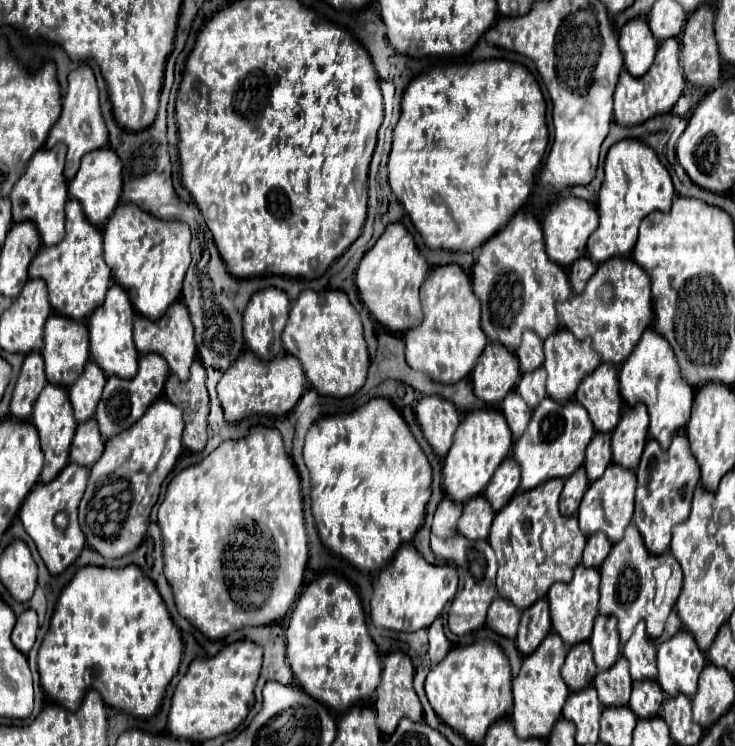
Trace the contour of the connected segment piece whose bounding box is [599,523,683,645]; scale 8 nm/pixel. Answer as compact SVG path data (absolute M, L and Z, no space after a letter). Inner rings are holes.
M631 523L625 529L625 535L621 541L617 541L611 547L609 557L603 561L601 565L601 601L599 601L599 613L605 615L615 615L617 617L617 629L621 635L621 643L625 645L627 639L633 635L635 627L639 621L645 621L647 625L647 633L653 635L653 639L657 639L663 633L663 625L665 619L669 615L669 611L673 609L679 591L681 591L681 583L683 583L683 573L679 567L679 561L671 555L671 553L661 553L661 555L653 555L647 551L639 529ZM659 565L669 565L673 569L673 575L669 579L669 593L665 593L663 601L659 605L655 605L655 581L653 581L653 569Z

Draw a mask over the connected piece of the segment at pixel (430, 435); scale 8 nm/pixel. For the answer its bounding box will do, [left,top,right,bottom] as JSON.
[415,395,459,457]

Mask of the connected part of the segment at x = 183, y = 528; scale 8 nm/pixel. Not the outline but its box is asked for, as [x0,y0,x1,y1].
[157,425,309,639]

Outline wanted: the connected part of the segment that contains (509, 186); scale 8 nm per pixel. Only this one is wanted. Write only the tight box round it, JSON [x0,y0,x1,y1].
[387,59,549,253]

